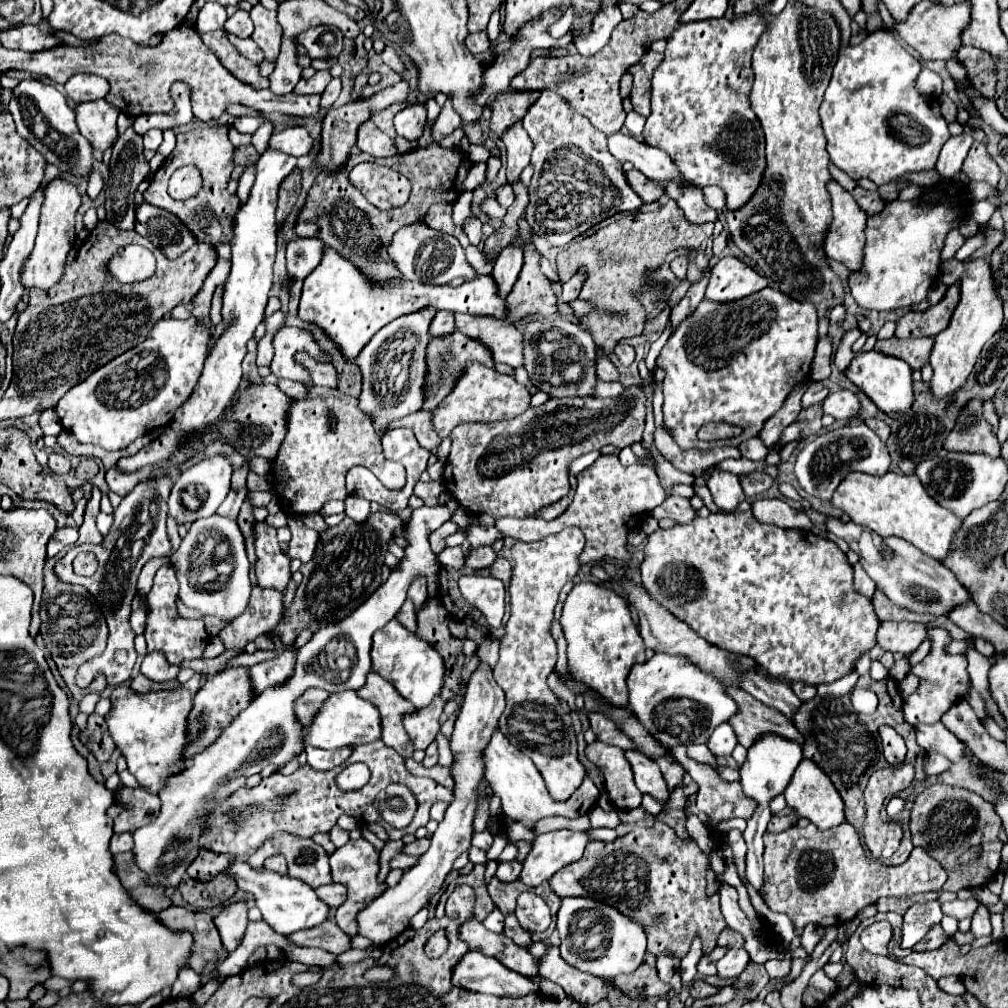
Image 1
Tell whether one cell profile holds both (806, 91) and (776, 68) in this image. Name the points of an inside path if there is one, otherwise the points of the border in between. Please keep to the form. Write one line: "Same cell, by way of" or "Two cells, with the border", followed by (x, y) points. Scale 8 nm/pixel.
Same cell, by way of (793, 76)

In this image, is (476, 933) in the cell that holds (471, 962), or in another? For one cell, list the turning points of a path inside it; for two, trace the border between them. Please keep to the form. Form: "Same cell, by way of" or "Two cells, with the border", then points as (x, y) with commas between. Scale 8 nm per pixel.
Two cells, with the border (469, 949), (477, 949), (480, 953), (495, 957), (502, 965), (516, 973), (520, 973), (524, 977), (530, 979), (539, 978)

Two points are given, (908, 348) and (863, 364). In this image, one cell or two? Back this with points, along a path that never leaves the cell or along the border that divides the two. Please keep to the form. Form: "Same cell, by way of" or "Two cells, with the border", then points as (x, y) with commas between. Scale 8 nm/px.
Two cells, with the border (874, 350), (878, 351), (878, 353), (906, 361), (913, 370)

